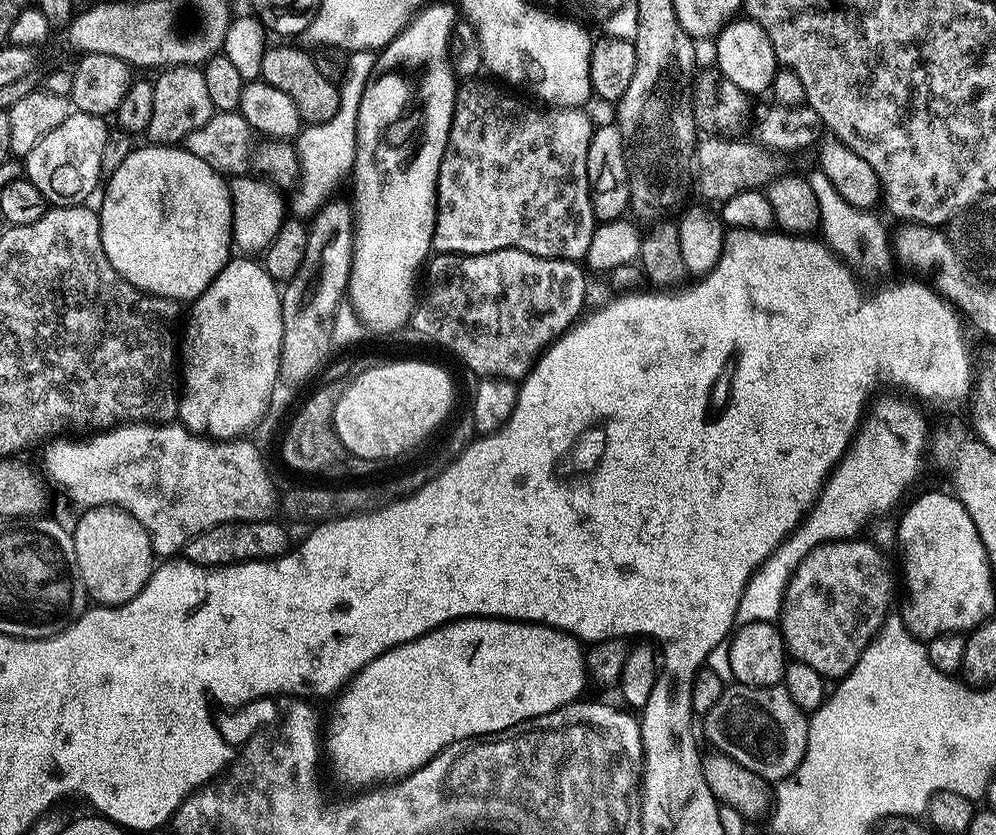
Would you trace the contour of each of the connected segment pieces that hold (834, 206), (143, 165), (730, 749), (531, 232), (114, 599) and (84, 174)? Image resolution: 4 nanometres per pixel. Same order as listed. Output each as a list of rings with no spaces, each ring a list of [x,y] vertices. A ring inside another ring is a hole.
[[[813,170],[812,173],[807,173],[806,179],[810,190],[814,192],[814,198],[818,200],[820,215],[818,232],[823,243],[827,244],[845,264],[856,270],[884,268],[888,263],[893,263],[894,248],[890,243],[890,228],[888,232],[887,226],[875,216],[877,214],[875,211],[850,206],[850,202],[846,202],[842,194],[838,194],[838,190],[830,186],[830,178],[826,178],[826,174],[822,171]]]
[[[184,146],[137,147],[126,162],[107,177],[104,201],[98,204],[102,250],[110,258],[110,266],[134,287],[152,296],[181,302],[199,298],[210,282],[230,259],[228,248],[233,243],[231,194],[229,181],[215,172],[202,158],[194,158]]]
[[[745,684],[725,687],[718,706],[702,720],[717,749],[769,782],[787,781],[795,773],[806,754],[808,722],[809,717],[782,686],[747,688]]]
[[[472,78],[456,89],[448,145],[436,183],[432,252],[477,256],[513,248],[551,260],[583,261],[598,223],[592,209],[586,170],[594,123],[584,113],[583,107],[554,108],[536,102],[527,104],[511,96],[516,94],[507,87],[491,83],[487,84],[484,78]]]
[[[89,508],[79,515],[80,521],[74,527],[72,541],[85,592],[100,606],[130,602],[130,598],[148,585],[152,576],[154,553],[146,530],[138,518],[120,508]]]
[[[73,110],[62,126],[54,126],[54,130],[50,130],[50,134],[46,134],[46,138],[42,138],[42,142],[23,157],[26,179],[49,205],[65,208],[84,204],[87,196],[95,190],[96,183],[98,188],[102,180],[102,149],[110,131],[108,123],[105,117]]]

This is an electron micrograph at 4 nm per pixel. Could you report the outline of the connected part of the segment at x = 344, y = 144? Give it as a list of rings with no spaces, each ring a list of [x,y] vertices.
[[[372,50],[349,53],[346,67],[339,81],[338,113],[330,121],[307,125],[296,138],[294,147],[300,158],[301,180],[293,191],[290,208],[298,216],[310,216],[328,202],[340,180],[353,171],[357,152],[357,118],[362,94],[376,65],[377,53]]]

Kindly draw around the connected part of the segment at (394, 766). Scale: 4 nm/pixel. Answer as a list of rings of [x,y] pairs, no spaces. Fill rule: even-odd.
[[[486,616],[453,620],[414,642],[392,648],[370,661],[356,675],[350,687],[341,691],[335,701],[336,717],[328,732],[328,752],[337,770],[346,779],[364,784],[360,786],[395,782],[426,766],[426,762],[451,744],[473,738],[492,738],[577,703],[588,682],[590,684],[590,665],[585,645],[569,632],[548,624]]]

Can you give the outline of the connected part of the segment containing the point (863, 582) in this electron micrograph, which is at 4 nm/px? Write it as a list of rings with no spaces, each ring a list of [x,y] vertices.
[[[864,538],[833,540],[810,550],[810,554],[801,560],[784,594],[783,612],[778,624],[784,634],[787,655],[792,660],[802,660],[808,666],[814,666],[814,670],[825,678],[847,676],[890,615],[888,607],[896,596],[898,580],[892,577],[887,564],[887,558],[874,545],[867,544]]]

